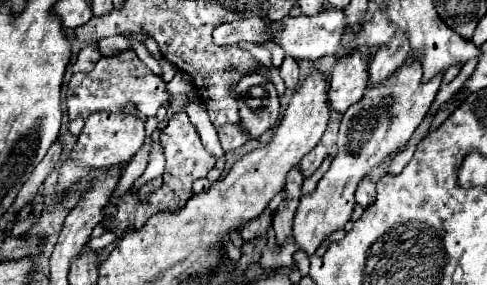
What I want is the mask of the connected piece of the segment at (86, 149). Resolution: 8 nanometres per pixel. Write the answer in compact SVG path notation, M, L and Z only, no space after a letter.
M92 113L86 119L86 125L82 127L78 141L74 145L74 149L70 151L68 159L62 163L60 167L60 175L58 175L58 183L56 183L56 191L54 191L54 201L60 203L68 197L68 193L72 189L76 189L76 185L86 179L94 169L104 169L122 161L130 161L134 157L134 153L142 147L144 141L144 121L138 117L130 117L130 115L114 115L114 113Z

